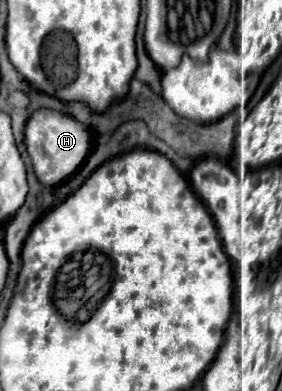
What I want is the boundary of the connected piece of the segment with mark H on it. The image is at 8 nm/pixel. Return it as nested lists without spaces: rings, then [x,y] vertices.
[[[37,110],[25,128],[25,146],[35,170],[37,180],[43,186],[57,186],[69,178],[85,160],[91,146],[91,132],[73,120],[71,116],[59,114],[55,110]]]

